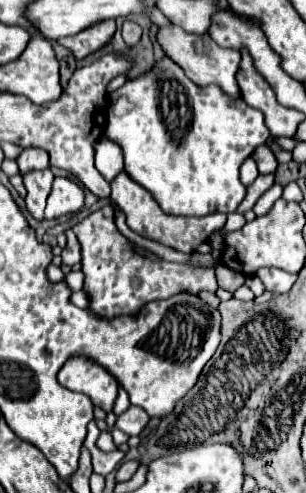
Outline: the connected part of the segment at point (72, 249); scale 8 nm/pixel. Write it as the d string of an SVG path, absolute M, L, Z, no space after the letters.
M65 230L67 246L61 252L62 264L73 266L81 261L81 246L71 230Z

